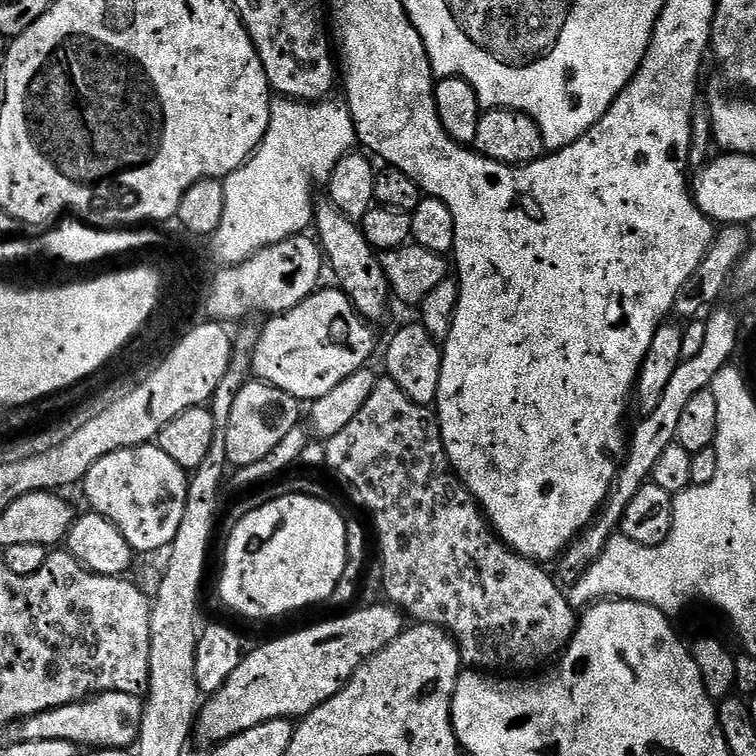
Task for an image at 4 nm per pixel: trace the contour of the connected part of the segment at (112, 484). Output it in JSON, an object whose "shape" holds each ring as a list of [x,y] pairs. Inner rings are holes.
{"shape":[[[153,442],[114,450],[98,458],[98,462],[94,462],[94,466],[90,466],[90,470],[84,475],[82,489],[84,488],[84,496],[88,499],[87,507],[102,518],[114,522],[122,538],[126,538],[126,542],[132,547],[133,553],[163,553],[171,549],[178,528],[182,526],[182,518],[186,514],[189,479],[189,473],[185,468],[178,466],[178,462],[174,462],[174,458],[170,458],[170,454],[166,454],[166,450],[162,450],[159,443]]]}

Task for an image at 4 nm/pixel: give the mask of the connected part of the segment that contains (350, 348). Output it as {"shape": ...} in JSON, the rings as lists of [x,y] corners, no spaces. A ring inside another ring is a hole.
{"shape":[[[321,287],[289,312],[273,315],[269,319],[272,321],[261,327],[253,358],[253,373],[257,381],[272,384],[298,401],[311,402],[330,394],[334,386],[346,382],[350,374],[369,363],[368,359],[376,352],[376,332],[372,329],[375,327],[361,316],[345,292],[341,292],[339,287],[331,287]]]}

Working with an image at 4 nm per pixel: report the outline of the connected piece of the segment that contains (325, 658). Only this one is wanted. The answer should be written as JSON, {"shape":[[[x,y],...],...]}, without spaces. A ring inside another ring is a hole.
{"shape":[[[383,603],[360,608],[349,616],[338,617],[337,620],[324,620],[321,624],[312,624],[301,632],[280,636],[277,640],[254,649],[253,652],[251,649],[238,666],[238,670],[234,670],[234,674],[226,678],[222,687],[203,701],[200,714],[196,717],[195,735],[209,740],[209,745],[215,746],[232,736],[242,734],[242,730],[250,730],[250,726],[258,726],[262,722],[303,718],[310,715],[314,709],[343,690],[350,677],[371,656],[378,654],[386,645],[394,642],[394,638],[398,638],[406,631],[405,613],[391,603]]]}

